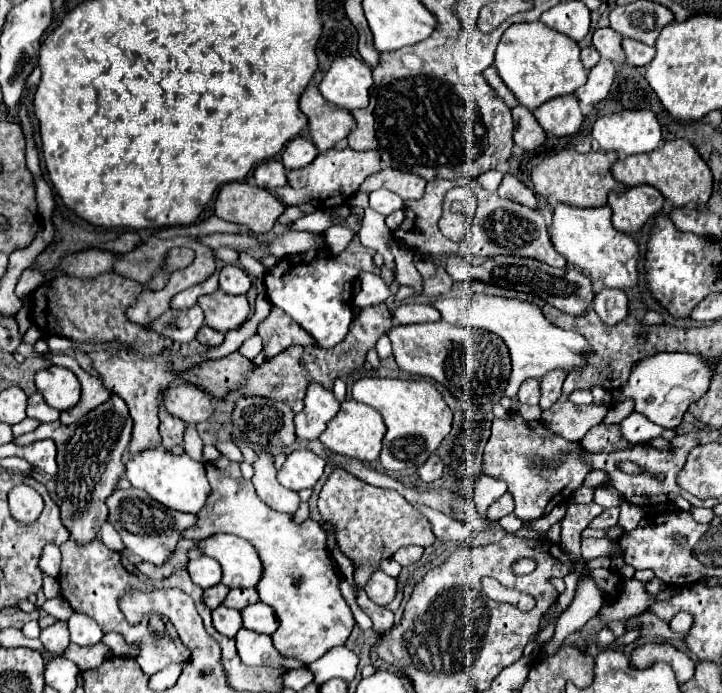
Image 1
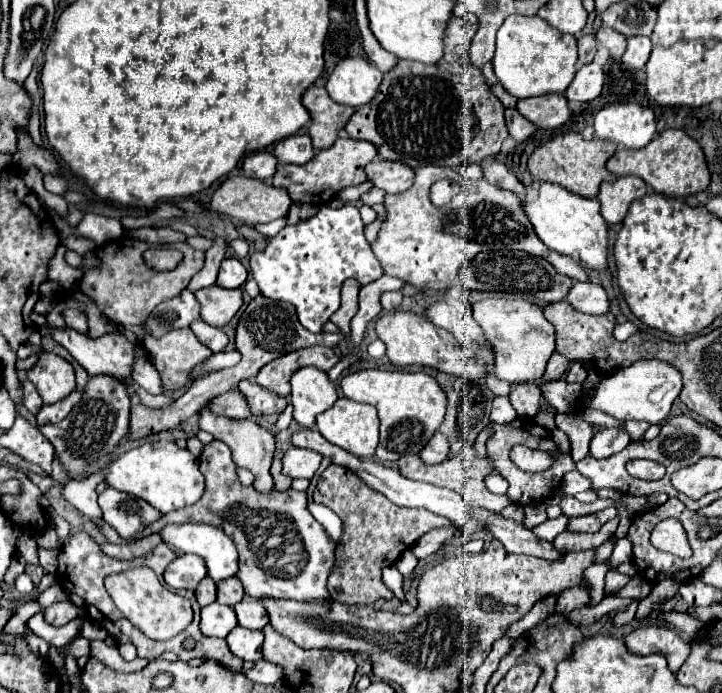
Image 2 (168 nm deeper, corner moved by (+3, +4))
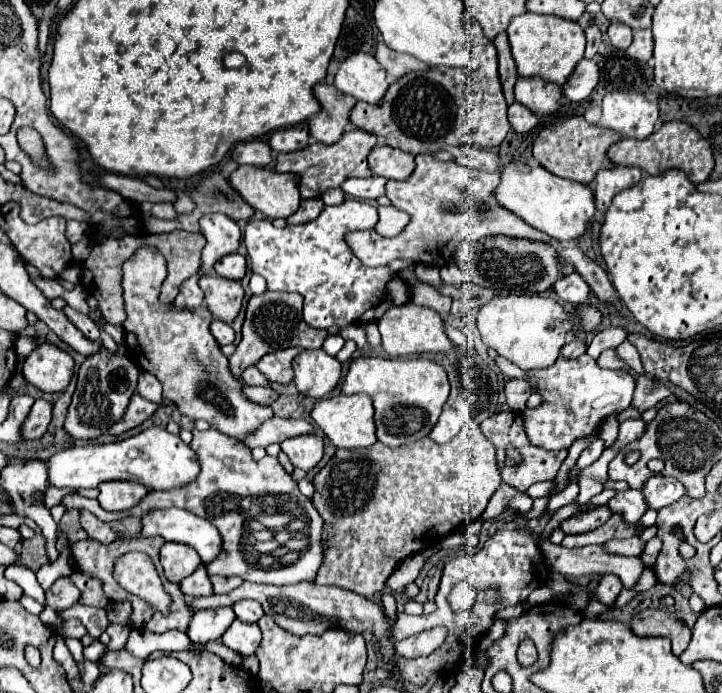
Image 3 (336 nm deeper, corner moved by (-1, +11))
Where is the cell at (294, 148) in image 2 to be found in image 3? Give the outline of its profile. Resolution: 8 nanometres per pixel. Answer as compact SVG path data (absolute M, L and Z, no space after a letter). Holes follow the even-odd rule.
M296 125L296 127L288 127L288 129L278 129L270 135L270 149L276 153L284 153L284 151L298 151L304 149L310 141L308 129L306 125Z

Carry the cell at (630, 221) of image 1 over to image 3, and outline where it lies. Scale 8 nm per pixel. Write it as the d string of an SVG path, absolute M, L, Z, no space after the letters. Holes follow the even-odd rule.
M612 167L606 171L598 171L592 189L594 189L594 199L596 199L596 209L606 211L610 207L610 201L614 193L620 193L632 185L636 185L642 177L642 171L638 167Z

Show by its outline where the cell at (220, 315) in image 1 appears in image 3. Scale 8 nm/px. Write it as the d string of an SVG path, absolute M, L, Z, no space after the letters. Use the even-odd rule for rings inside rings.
M202 275L200 287L204 291L204 303L214 319L232 323L240 311L244 297L240 281L230 281L218 275Z

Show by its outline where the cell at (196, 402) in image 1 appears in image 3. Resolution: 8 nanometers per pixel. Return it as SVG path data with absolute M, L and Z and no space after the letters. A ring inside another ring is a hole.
M244 387L244 393L250 401L260 403L260 405L272 405L278 399L278 391L274 391L272 387Z

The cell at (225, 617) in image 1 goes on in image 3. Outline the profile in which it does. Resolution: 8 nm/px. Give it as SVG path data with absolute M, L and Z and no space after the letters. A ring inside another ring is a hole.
M218 607L218 609L204 609L196 611L190 629L186 629L186 635L192 643L208 643L216 641L224 635L228 625L236 619L234 611L230 607Z

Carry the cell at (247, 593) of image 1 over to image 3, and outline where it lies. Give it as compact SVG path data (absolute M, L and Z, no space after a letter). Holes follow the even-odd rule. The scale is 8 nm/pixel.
M214 575L214 577L210 577L210 581L212 581L214 593L230 593L232 589L242 585L240 577L220 577L220 575Z

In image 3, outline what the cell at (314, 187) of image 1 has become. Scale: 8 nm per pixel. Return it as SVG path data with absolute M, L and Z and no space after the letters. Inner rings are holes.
M350 129L340 137L340 141L336 141L332 145L310 141L310 145L306 149L292 151L292 153L280 153L276 157L276 171L294 173L300 177L302 199L322 197L324 191L332 189L332 187L340 187L348 177L370 177L372 171L368 169L366 157L374 145L376 145L374 135L360 131L360 129Z

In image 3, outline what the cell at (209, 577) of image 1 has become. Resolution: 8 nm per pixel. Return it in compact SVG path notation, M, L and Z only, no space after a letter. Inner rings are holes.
M164 543L160 549L160 563L164 567L168 581L180 583L184 577L194 573L194 569L202 563L202 559L194 549L190 549L190 545Z

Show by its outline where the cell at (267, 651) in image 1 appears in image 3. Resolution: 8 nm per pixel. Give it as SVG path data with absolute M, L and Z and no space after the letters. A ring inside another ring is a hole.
M234 621L222 635L222 643L240 655L252 655L258 649L260 639L260 627L242 621Z

